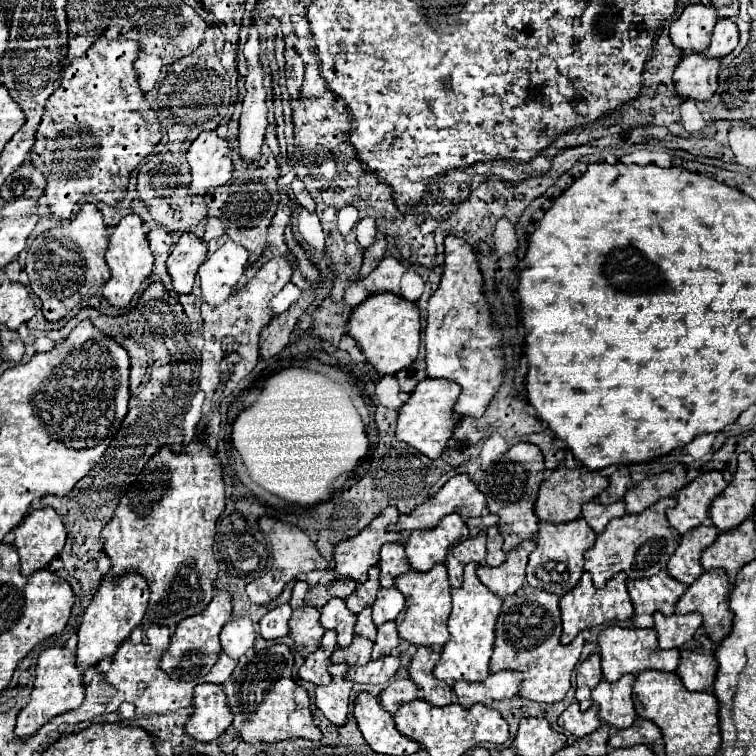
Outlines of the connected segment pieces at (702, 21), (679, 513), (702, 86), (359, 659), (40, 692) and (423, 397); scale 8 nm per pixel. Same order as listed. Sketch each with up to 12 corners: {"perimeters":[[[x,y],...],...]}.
{"perimeters":[[[692,4],[670,24],[680,52],[702,54],[716,26],[714,6]],[[704,472],[674,494],[666,510],[680,534],[708,524],[710,502],[726,488],[722,472]],[[682,56],[674,72],[676,96],[710,100],[720,60]],[[354,638],[348,648],[336,648],[332,662],[362,666],[370,662],[368,638]],[[46,648],[16,734],[32,736],[84,700],[76,652]],[[418,382],[396,436],[436,460],[456,428],[460,386]]]}

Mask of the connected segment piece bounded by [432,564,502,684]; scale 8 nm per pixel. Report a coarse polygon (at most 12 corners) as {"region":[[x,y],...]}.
{"region":[[466,564],[452,590],[450,640],[432,670],[438,680],[490,674],[502,600]]}

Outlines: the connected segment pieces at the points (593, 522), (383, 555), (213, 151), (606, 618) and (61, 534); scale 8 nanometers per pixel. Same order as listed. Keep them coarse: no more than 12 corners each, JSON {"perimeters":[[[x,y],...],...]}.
{"perimeters":[[[622,500],[608,506],[582,504],[582,518],[600,534],[612,518],[626,514]],[[400,542],[384,544],[380,552],[380,586],[392,588],[410,562]],[[216,130],[190,144],[192,194],[224,186],[232,148]],[[588,572],[560,598],[562,644],[632,618],[626,576],[594,588]],[[52,508],[32,510],[14,528],[22,574],[46,568],[66,530]]]}

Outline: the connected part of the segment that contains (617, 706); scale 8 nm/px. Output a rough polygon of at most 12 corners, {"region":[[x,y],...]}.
{"region":[[624,674],[592,690],[598,718],[618,730],[636,720],[632,684]]}

